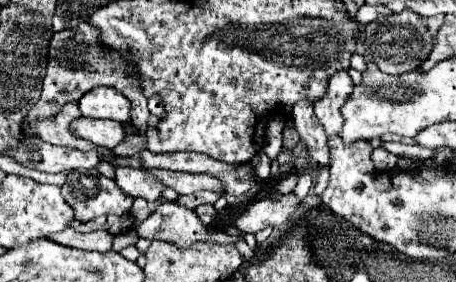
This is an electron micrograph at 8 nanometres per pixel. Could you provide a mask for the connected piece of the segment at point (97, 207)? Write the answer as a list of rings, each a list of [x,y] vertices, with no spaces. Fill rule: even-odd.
[[[98,169],[74,171],[62,185],[66,203],[76,211],[78,221],[90,221],[100,215],[124,217],[132,207],[132,197],[124,195],[114,179],[98,173]]]

